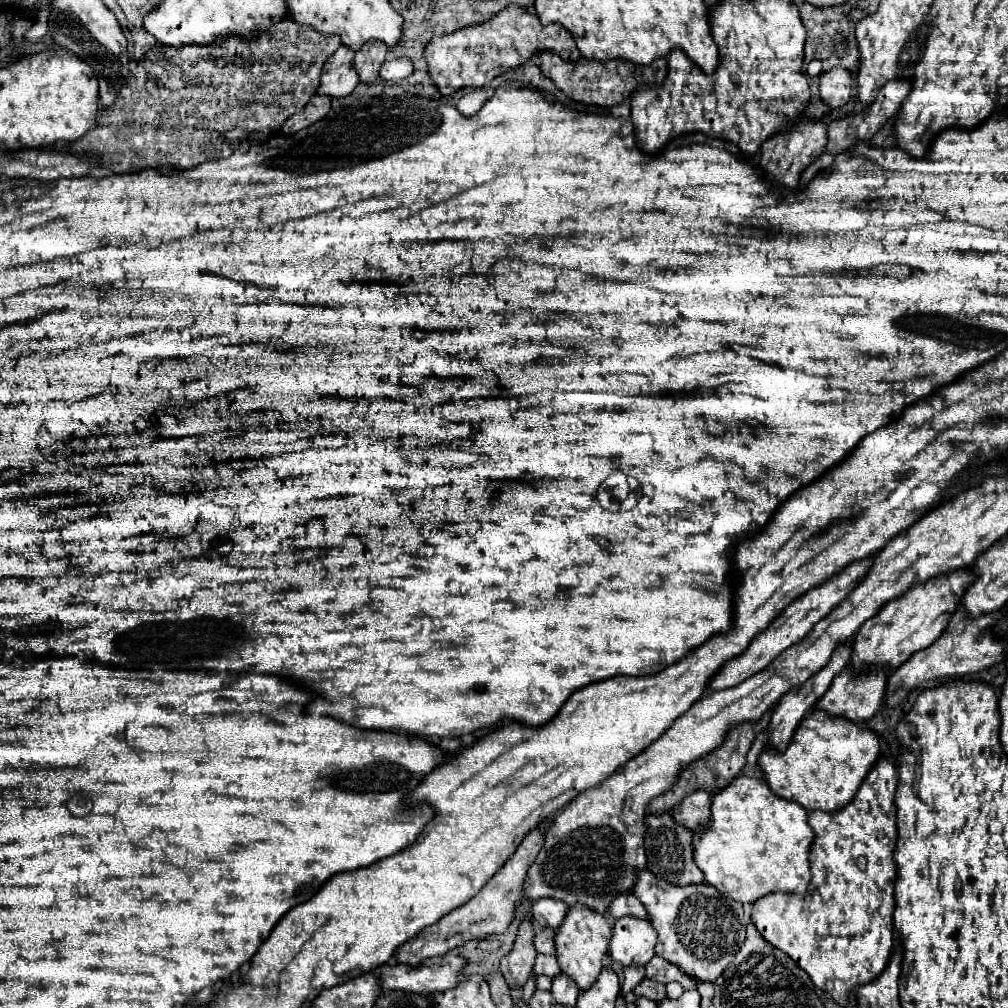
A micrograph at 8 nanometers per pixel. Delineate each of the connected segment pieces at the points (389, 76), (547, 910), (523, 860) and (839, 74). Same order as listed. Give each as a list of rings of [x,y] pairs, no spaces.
[[[400,57],[400,59],[384,61],[380,67],[380,77],[384,81],[398,81],[398,79],[406,79],[408,75],[412,75],[412,71],[414,71],[412,63],[406,61],[406,57]]]
[[[536,899],[532,903],[532,915],[534,921],[540,927],[550,927],[550,929],[558,929],[560,921],[564,919],[568,911],[568,905],[560,899]]]
[[[542,825],[540,829],[534,829],[534,833],[530,833],[530,837],[526,837],[526,841],[522,841],[522,845],[518,845],[518,849],[514,851],[514,857],[510,857],[510,861],[506,861],[506,865],[502,865],[502,869],[466,905],[454,909],[454,913],[448,913],[446,917],[442,917],[442,921],[436,921],[434,925],[422,929],[422,933],[418,933],[418,937],[400,945],[394,953],[396,961],[404,963],[404,965],[418,965],[422,959],[434,957],[434,955],[444,955],[470,939],[480,939],[490,933],[506,931],[510,921],[514,919],[516,903],[524,897],[522,883],[524,883],[530,863],[534,863],[538,849],[542,847],[542,829],[544,827],[546,825]]]
[[[834,67],[820,75],[820,99],[830,109],[838,109],[850,101],[854,91],[854,77],[842,67]]]

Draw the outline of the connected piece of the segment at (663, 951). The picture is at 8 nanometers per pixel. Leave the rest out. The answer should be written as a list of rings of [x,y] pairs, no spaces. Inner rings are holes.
[[[648,869],[636,875],[638,879],[632,887],[632,893],[642,901],[648,911],[648,919],[658,931],[656,955],[680,965],[682,971],[692,979],[714,983],[746,939],[742,903],[722,897],[722,893],[708,883],[676,887],[654,877],[654,873]]]

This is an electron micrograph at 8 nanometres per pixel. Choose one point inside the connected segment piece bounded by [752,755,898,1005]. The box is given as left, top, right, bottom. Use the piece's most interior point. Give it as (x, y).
(840, 931)

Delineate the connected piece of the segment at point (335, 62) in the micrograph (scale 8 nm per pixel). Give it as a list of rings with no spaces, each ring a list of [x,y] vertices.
[[[340,47],[334,55],[330,55],[324,63],[324,69],[320,75],[320,87],[316,93],[328,95],[328,97],[350,95],[354,87],[360,83],[358,73],[354,73],[352,59],[354,59],[354,53],[350,53],[346,47]]]

